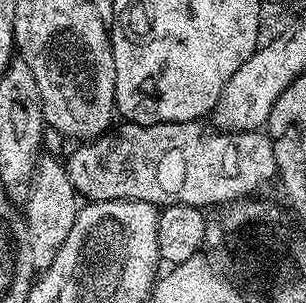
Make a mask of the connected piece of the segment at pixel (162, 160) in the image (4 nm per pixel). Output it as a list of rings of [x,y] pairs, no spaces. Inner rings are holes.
[[[202,120],[186,121],[185,123],[153,123],[152,125],[133,125],[130,123],[120,124],[120,129],[108,131],[101,137],[88,140],[86,143],[81,143],[71,155],[71,158],[66,158],[67,174],[73,183],[75,192],[80,198],[86,199],[88,202],[96,201],[140,201],[141,203],[149,203],[156,207],[165,205],[198,205],[200,207],[208,207],[207,205],[219,205],[222,201],[233,201],[237,197],[243,197],[246,193],[254,191],[258,185],[265,181],[274,182],[277,177],[275,167],[275,156],[273,155],[273,147],[271,146],[270,136],[263,131],[245,130],[243,132],[224,132],[216,131],[214,128],[203,126]]]

